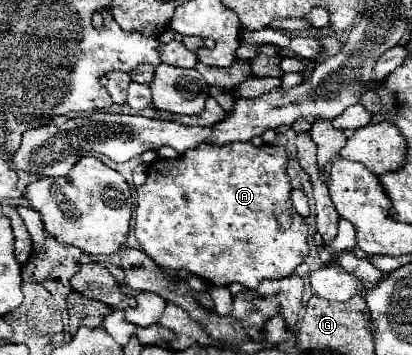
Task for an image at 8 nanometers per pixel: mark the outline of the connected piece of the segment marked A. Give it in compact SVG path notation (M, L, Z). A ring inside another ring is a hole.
M228 143L222 147L216 145L198 145L196 149L182 153L176 159L156 159L154 163L148 165L148 179L142 187L138 187L138 197L136 197L136 223L134 223L134 233L136 239L142 245L142 251L154 259L156 265L164 269L186 269L192 275L208 281L210 285L230 285L230 283L240 283L246 289L256 289L262 279L284 279L294 273L294 269L308 257L308 227L302 215L298 215L292 207L290 193L290 177L286 173L288 157L282 145L262 145L254 147L252 143Z

